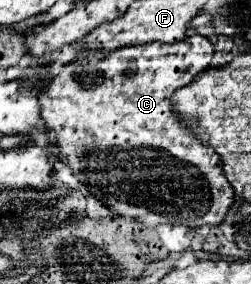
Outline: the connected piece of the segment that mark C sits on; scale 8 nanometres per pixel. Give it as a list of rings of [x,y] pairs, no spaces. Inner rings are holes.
[[[193,34],[181,42],[175,42],[175,44],[161,44],[161,42],[151,42],[149,46],[129,46],[125,50],[115,50],[113,54],[109,54],[107,58],[103,58],[101,54],[87,54],[85,58],[81,58],[79,62],[73,62],[73,64],[67,64],[63,66],[63,72],[53,78],[49,82],[49,86],[39,92],[39,106],[43,108],[41,110],[41,118],[45,122],[45,126],[49,128],[49,132],[55,134],[57,138],[57,148],[59,152],[65,156],[69,168],[73,170],[73,174],[97,196],[101,198],[101,202],[105,202],[117,216],[123,216],[123,218],[137,218],[139,222],[143,222],[145,226],[157,226],[157,224],[173,224],[173,222],[179,222],[179,224],[187,224],[187,226],[217,226],[223,222],[223,218],[227,216],[229,208],[233,206],[233,200],[235,200],[235,192],[231,188],[231,184],[227,182],[225,174],[223,174],[223,164],[221,164],[221,156],[209,148],[209,144],[203,144],[185,124],[185,120],[177,118],[177,114],[173,114],[173,102],[171,102],[171,96],[175,90],[187,86],[199,72],[207,70],[209,64],[211,64],[211,58],[213,58],[213,44],[199,36],[199,34]],[[125,60],[135,60],[135,70],[129,72],[129,64]]]

